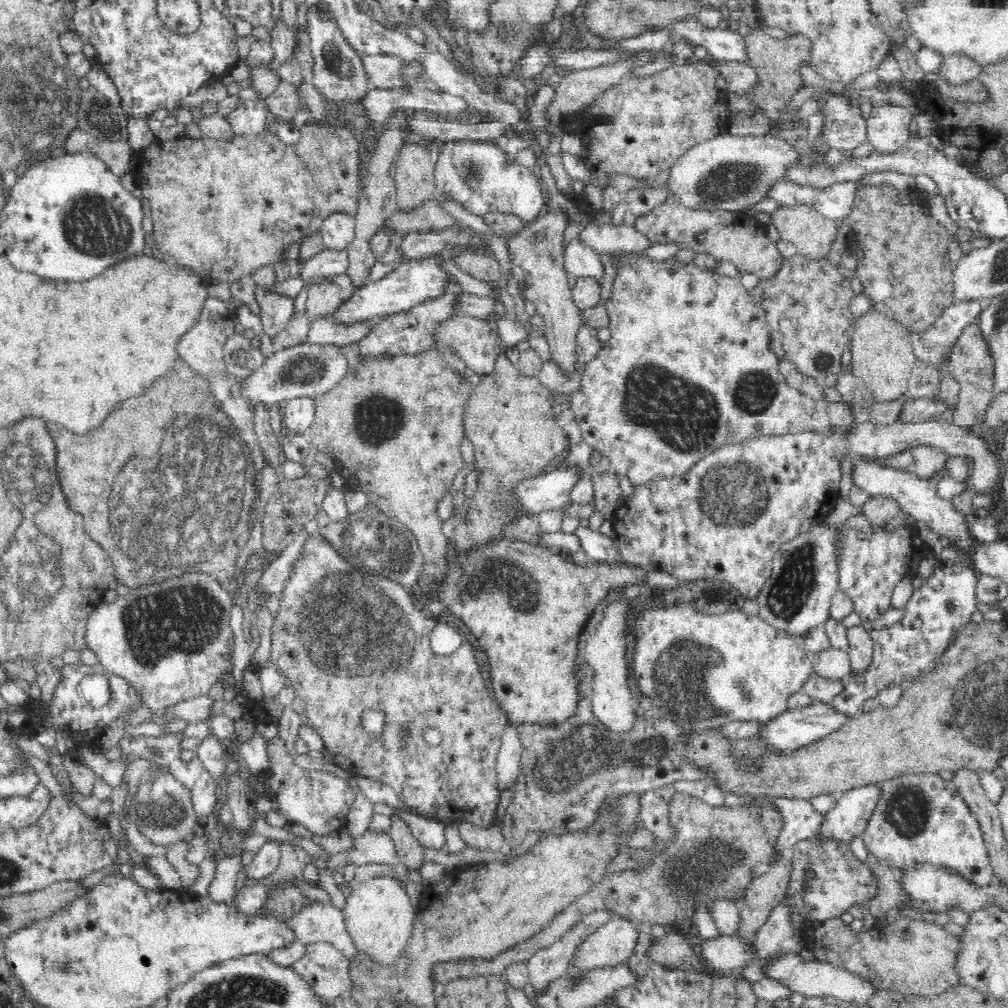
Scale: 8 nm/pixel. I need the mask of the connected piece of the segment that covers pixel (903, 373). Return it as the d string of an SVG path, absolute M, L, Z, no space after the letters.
M870 309L854 320L850 356L853 376L860 378L877 399L876 402L891 402L900 399L908 390L911 372L918 360L913 352L910 329L892 316L883 316Z

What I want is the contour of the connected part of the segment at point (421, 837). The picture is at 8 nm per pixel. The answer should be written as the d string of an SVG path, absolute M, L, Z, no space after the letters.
M373 804L373 813L386 815L392 819L400 819L404 822L410 833L419 841L423 848L441 849L445 844L445 827L434 819L426 819L410 813L405 808L394 808L384 804Z

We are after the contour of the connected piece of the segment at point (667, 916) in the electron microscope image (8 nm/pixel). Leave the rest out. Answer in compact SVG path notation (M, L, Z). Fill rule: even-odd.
M680 780L674 784L666 784L659 789L653 790L678 790L674 794L673 802L668 804L667 815L672 818L673 826L676 828L676 840L672 844L665 843L664 852L657 854L656 864L645 868L644 872L620 872L609 874L608 878L600 885L594 886L588 893L578 897L572 904L569 904L560 914L557 914L544 930L538 931L533 937L516 944L494 958L488 960L451 960L436 963L432 967L432 977L436 981L435 994L440 996L442 988L450 980L456 978L465 978L474 975L500 975L505 976L505 969L512 963L518 961L527 962L533 954L548 948L552 944L558 943L569 930L576 926L584 916L596 910L612 910L612 914L623 916L625 919L632 920L639 926L648 926L651 924L673 924L676 919L691 920L693 913L692 902L702 900L709 902L714 896L729 895L737 893L738 889L744 888L750 882L750 872L754 864L761 863L770 858L770 852L773 850L773 844L776 843L777 836L781 830L781 815L776 807L770 804L754 804L745 806L727 806L725 805L725 793L707 780ZM698 784L704 784L704 792L700 792Z

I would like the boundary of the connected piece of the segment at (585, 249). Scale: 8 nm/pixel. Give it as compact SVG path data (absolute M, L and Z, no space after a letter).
M572 238L566 242L563 250L564 268L577 277L596 277L602 281L604 267L600 261L600 253L586 245L580 238Z

